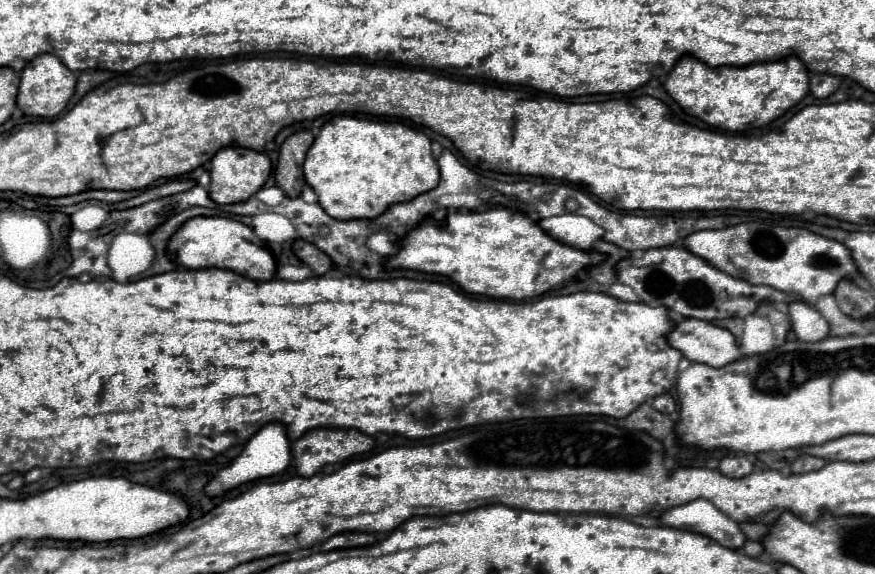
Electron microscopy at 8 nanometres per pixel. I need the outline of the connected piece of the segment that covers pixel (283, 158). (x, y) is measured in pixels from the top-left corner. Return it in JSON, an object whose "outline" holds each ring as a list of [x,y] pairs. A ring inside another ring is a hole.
{"outline":[[[297,131],[289,135],[279,151],[279,161],[275,167],[275,183],[285,191],[287,197],[299,197],[305,185],[303,161],[305,153],[313,143],[311,131]]]}

